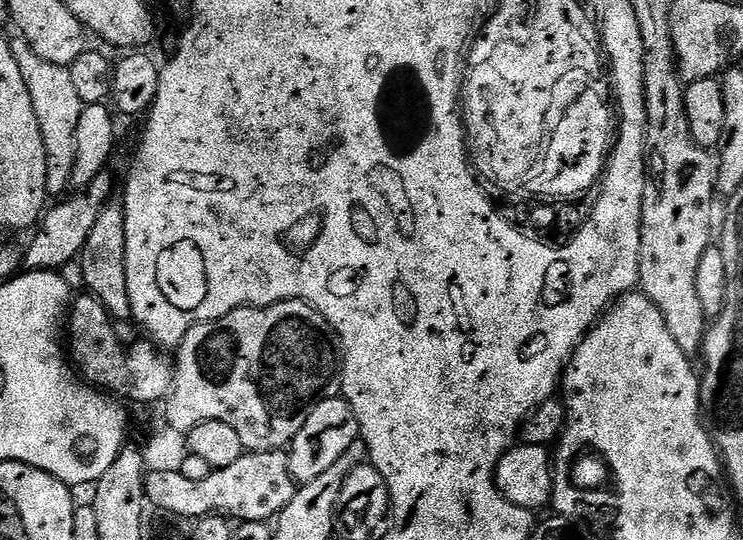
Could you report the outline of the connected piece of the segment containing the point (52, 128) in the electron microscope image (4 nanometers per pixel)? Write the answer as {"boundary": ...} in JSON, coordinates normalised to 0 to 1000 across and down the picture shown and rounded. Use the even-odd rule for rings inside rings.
{"boundary":[[[22,70],[15,76],[16,98],[24,115],[24,130],[30,130],[30,144],[35,144],[35,167],[40,167],[40,189],[46,189],[46,211],[51,211],[51,233],[57,233],[57,263],[62,270],[62,344],[66,365],[75,367],[81,354],[93,346],[97,331],[96,287],[75,289],[75,274],[86,278],[97,272],[97,243],[102,231],[100,220],[100,180],[94,159],[94,137],[58,107],[51,107],[46,93],[40,93],[40,78]]]}

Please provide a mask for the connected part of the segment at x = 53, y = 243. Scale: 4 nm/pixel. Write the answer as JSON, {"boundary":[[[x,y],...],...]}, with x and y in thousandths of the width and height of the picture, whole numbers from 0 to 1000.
{"boundary":[[[141,315],[121,337],[121,344],[98,354],[93,370],[82,369],[82,378],[71,376],[61,391],[51,420],[48,439],[32,459],[32,496],[46,504],[74,504],[86,500],[92,487],[101,483],[121,441],[121,426],[132,413],[132,396],[152,369],[149,317]]]}

